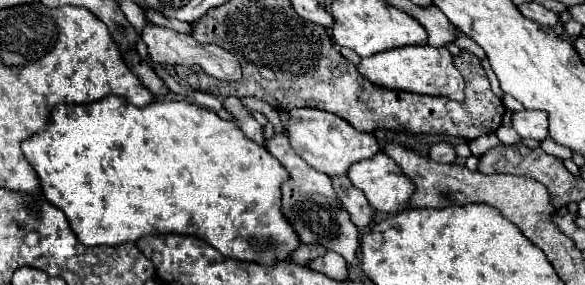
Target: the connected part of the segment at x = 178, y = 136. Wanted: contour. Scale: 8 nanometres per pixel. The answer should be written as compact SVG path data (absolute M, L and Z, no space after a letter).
M106 96L106 98L90 102L90 104L62 102L52 108L48 126L42 132L36 132L34 136L30 136L28 140L22 142L22 152L24 152L26 160L30 162L30 166L36 170L44 198L66 214L66 220L68 220L72 232L76 234L78 242L82 242L84 246L118 246L122 242L136 242L138 238L142 238L146 234L178 232L178 234L202 238L204 242L208 242L212 248L216 248L226 258L272 266L278 260L290 258L290 254L300 244L298 234L294 232L290 222L286 222L286 218L280 212L280 186L288 178L282 164L278 164L278 160L274 160L274 156L270 156L264 146L256 144L254 140L248 140L234 122L222 120L212 110L206 110L202 106L196 106L196 104L190 104L184 100L156 100L144 108L132 106L128 100L122 100L118 96Z

